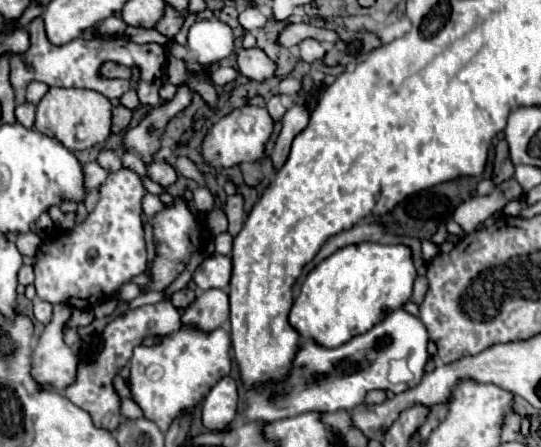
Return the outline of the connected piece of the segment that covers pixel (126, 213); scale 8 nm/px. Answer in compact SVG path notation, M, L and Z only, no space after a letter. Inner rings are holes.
M121 168L111 172L101 188L101 200L81 226L73 226L66 233L53 234L35 254L35 288L37 296L51 304L67 304L79 310L89 310L103 298L115 296L123 284L131 282L135 276L147 272L147 250L145 250L145 230L143 230L143 210L141 200L147 196L143 180L137 172Z

